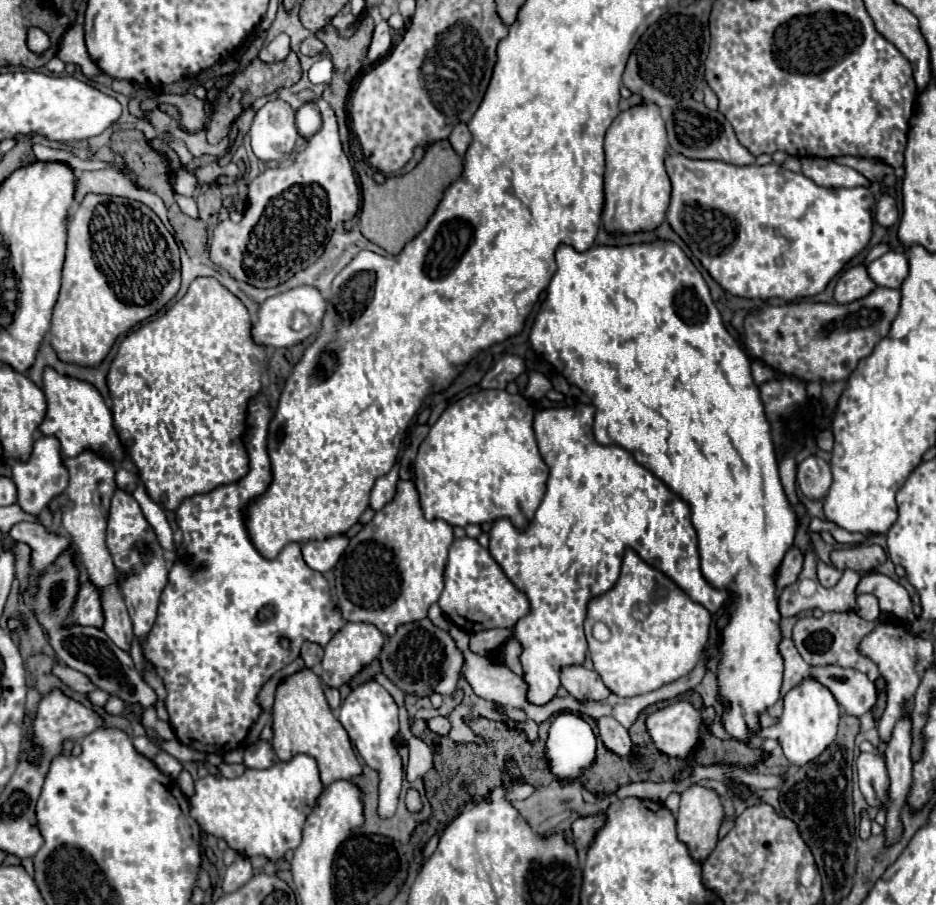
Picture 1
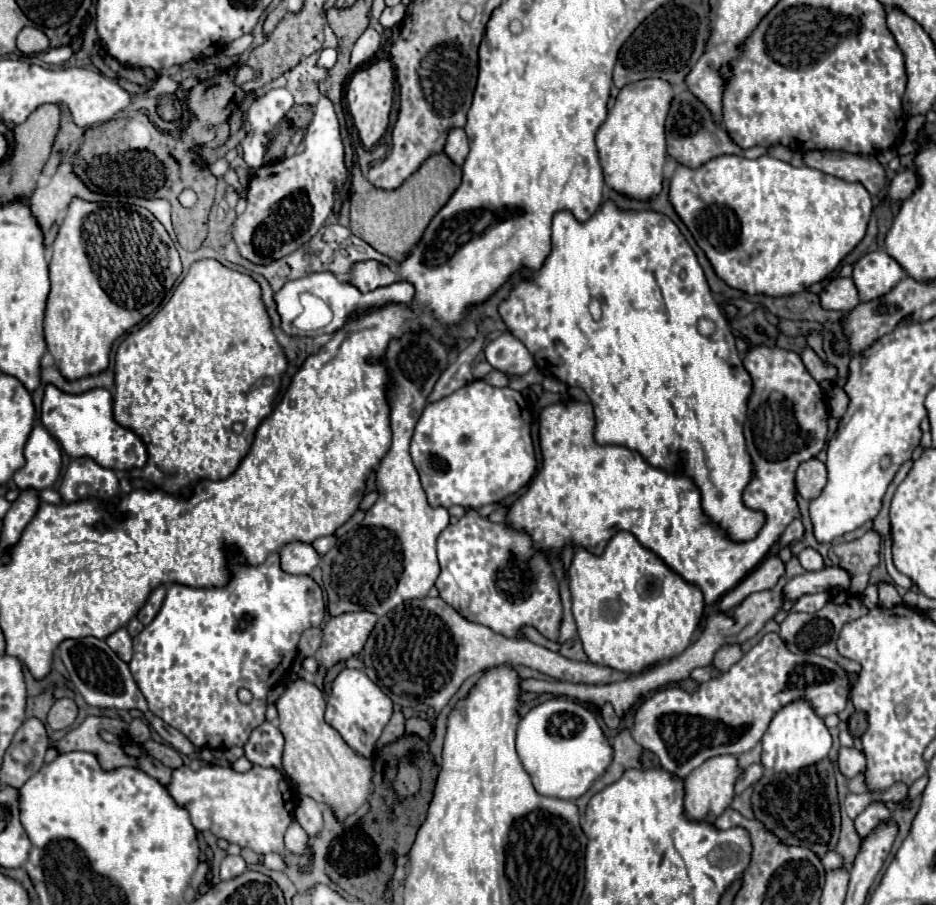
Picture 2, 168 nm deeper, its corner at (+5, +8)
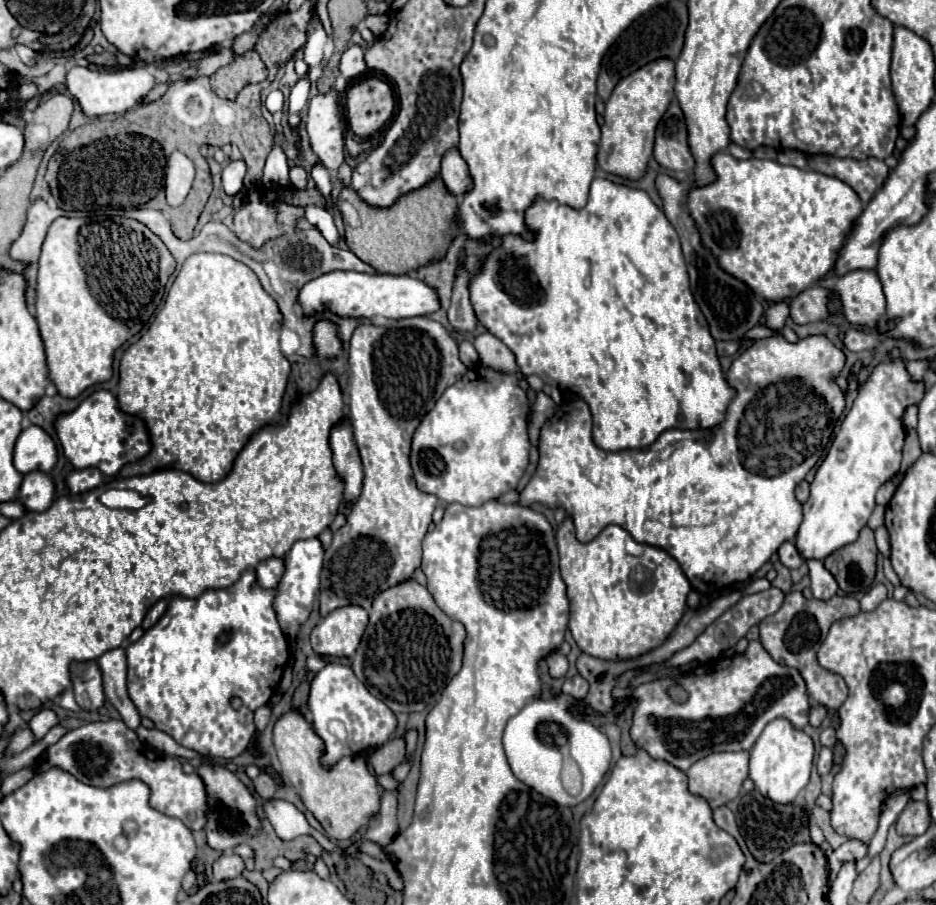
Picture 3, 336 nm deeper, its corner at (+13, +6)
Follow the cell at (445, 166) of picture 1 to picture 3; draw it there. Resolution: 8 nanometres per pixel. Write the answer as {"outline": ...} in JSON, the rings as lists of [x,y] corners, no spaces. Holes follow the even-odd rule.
{"outline":[[[435,177],[427,185],[401,195],[391,207],[375,207],[365,203],[353,187],[343,187],[339,199],[357,207],[361,217],[359,227],[345,227],[347,247],[361,261],[373,265],[379,273],[405,275],[407,271],[417,269],[419,265],[431,261],[435,255],[445,253],[449,241],[457,233],[457,197],[445,187],[441,177]]]}

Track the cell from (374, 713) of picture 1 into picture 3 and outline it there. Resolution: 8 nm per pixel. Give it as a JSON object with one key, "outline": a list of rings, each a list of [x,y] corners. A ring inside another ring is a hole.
{"outline":[[[327,663],[325,669],[315,675],[309,693],[309,709],[313,713],[313,727],[325,741],[327,763],[335,763],[345,755],[359,755],[367,749],[381,747],[397,725],[393,711],[361,685],[353,669],[337,663]]]}

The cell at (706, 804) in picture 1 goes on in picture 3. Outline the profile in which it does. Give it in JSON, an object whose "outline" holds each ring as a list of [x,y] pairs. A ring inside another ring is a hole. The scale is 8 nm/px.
{"outline":[[[711,753],[687,771],[689,791],[703,797],[711,809],[727,805],[747,777],[749,753]]]}

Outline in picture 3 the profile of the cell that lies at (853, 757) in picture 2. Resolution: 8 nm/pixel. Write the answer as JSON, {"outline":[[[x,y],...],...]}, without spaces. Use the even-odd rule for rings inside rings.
{"outline":[[[823,747],[821,753],[819,753],[819,759],[817,759],[817,771],[819,775],[827,775],[833,767],[833,751],[829,747]]]}

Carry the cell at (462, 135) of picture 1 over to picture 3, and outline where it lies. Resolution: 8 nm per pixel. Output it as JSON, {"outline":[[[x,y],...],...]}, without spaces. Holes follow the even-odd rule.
{"outline":[[[451,147],[443,159],[441,159],[441,179],[445,181],[447,189],[453,195],[461,195],[465,193],[465,189],[469,189],[471,181],[469,181],[469,169],[459,153],[459,149]]]}

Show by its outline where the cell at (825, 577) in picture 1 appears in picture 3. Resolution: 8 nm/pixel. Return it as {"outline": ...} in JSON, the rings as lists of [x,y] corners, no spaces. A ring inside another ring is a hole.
{"outline":[[[787,541],[787,543],[783,543],[783,545],[779,547],[779,559],[781,559],[781,563],[783,563],[785,567],[789,567],[789,569],[797,569],[797,567],[801,567],[801,565],[805,563],[803,557],[799,555],[797,547],[795,547],[791,541]]]}

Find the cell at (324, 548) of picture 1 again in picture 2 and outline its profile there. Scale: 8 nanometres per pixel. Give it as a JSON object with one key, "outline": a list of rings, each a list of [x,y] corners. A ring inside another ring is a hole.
{"outline":[[[289,543],[279,549],[281,569],[291,575],[309,575],[319,563],[319,555],[307,543]]]}

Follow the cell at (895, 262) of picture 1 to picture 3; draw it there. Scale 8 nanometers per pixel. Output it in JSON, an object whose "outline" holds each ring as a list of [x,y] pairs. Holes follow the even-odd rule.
{"outline":[[[857,269],[843,277],[827,277],[819,285],[839,295],[843,315],[851,323],[875,325],[885,315],[885,293],[875,269]]]}

